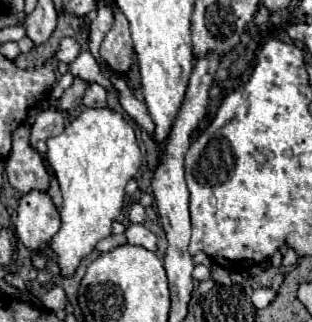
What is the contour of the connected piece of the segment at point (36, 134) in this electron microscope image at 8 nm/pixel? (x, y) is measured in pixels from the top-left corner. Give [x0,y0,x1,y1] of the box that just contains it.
[30,110,64,154]

